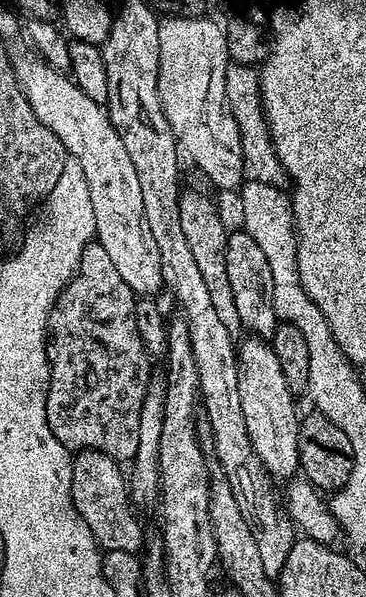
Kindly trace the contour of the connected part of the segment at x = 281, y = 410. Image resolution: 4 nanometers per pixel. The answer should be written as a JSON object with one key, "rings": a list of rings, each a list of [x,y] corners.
{"rings":[[[254,335],[244,336],[244,341],[241,340],[237,345],[237,352],[239,358],[237,359],[237,387],[241,390],[241,412],[245,415],[245,431],[249,431],[249,439],[253,443],[253,451],[257,451],[257,455],[261,459],[261,463],[266,467],[268,473],[271,474],[272,478],[279,479],[279,477],[287,477],[291,479],[300,472],[299,468],[299,452],[297,451],[297,431],[299,430],[299,419],[300,414],[295,413],[295,401],[297,401],[296,394],[289,391],[289,383],[285,383],[285,374],[281,371],[281,363],[277,359],[277,355],[273,351],[270,340],[257,337]]]}

